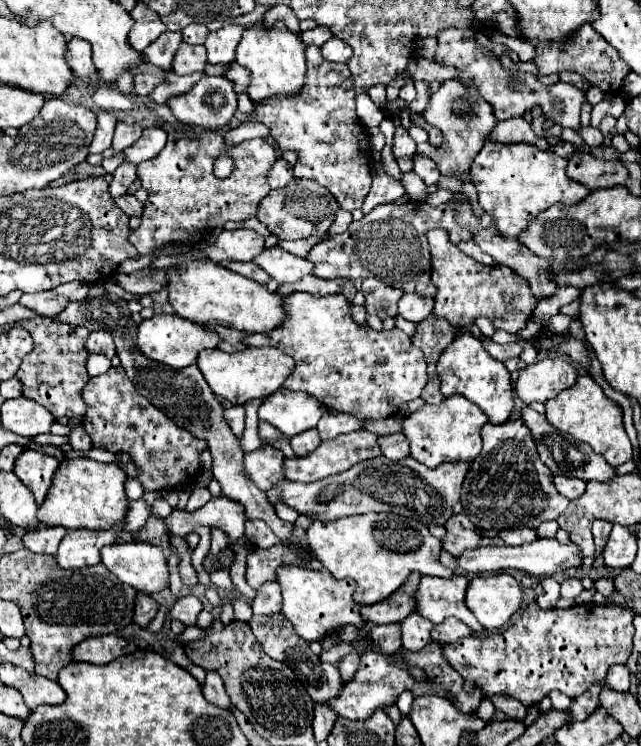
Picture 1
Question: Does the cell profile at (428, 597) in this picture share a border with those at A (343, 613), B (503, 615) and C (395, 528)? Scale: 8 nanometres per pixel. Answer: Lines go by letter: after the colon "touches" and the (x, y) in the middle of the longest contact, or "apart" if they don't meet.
A: apart
B: touches (471, 611)
C: touches (438, 576)

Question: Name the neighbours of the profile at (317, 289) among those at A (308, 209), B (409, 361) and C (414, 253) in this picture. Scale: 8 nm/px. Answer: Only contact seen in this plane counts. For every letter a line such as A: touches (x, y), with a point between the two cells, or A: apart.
A: apart
B: touches (319, 296)
C: touches (331, 278)

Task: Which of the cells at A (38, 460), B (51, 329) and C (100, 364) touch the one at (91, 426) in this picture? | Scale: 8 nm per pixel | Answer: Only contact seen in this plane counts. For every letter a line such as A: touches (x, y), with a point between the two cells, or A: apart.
A: apart
B: touches (83, 397)
C: touches (101, 374)

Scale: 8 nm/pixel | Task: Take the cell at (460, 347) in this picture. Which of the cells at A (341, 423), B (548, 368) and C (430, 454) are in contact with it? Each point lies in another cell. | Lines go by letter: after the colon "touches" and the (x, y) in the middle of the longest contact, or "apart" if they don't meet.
A: apart
B: touches (513, 390)
C: touches (471, 402)

